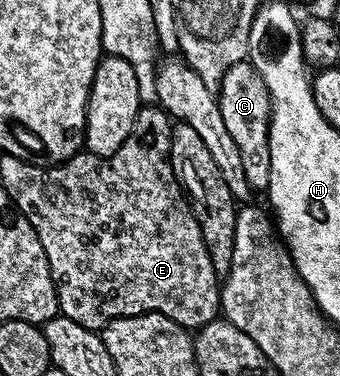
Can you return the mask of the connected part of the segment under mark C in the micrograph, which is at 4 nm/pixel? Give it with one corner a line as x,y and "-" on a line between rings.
245,59
226,70
218,85
218,99
222,122
226,122
226,130
230,130
230,138
234,138
234,144
238,146
249,189
267,189
270,182
268,123
272,117
272,95
266,90
266,82
262,82
258,70

